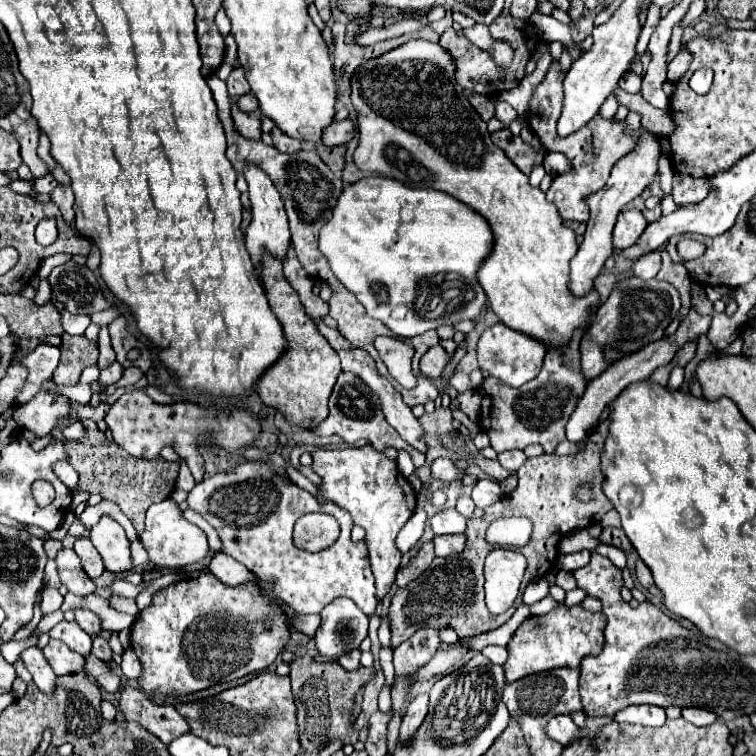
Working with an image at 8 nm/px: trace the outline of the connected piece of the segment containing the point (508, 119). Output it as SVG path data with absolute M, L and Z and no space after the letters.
M497 102L497 112L495 112L495 116L497 116L505 126L509 126L509 124L517 118L517 112L515 112L515 108L513 108L509 102Z

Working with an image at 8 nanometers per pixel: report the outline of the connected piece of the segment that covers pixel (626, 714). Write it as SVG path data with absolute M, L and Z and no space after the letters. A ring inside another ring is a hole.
M629 706L615 714L615 722L641 724L641 726L661 726L665 724L665 710L657 706Z

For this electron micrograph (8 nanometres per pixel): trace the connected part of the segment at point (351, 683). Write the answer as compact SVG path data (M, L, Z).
M301 656L291 662L291 682L293 682L293 694L295 694L295 704L297 704L297 722L299 722L299 738L301 746L305 752L315 752L319 750L321 744L333 742L337 738L343 740L343 744L355 744L357 742L357 732L351 726L351 710L355 702L355 694L363 684L367 684L373 678L375 670L373 668L363 668L359 666L357 670L345 670L339 662L317 662L311 656Z

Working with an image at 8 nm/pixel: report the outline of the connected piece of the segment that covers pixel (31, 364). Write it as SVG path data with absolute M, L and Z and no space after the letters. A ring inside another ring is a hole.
M39 344L27 356L13 358L13 362L25 364L29 368L29 378L27 378L25 386L21 388L21 396L19 396L19 404L21 404L39 392L43 380L51 378L53 370L57 368L57 362L59 362L59 348L51 346L51 344Z

